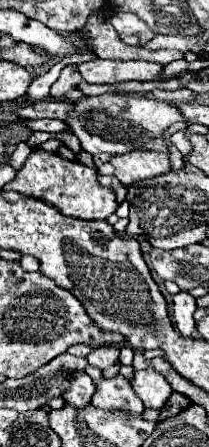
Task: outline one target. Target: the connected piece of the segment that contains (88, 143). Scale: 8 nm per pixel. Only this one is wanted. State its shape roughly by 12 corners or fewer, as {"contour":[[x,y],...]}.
{"contour":[[143,95],[83,97],[67,125],[91,155],[165,151],[189,125]]}

